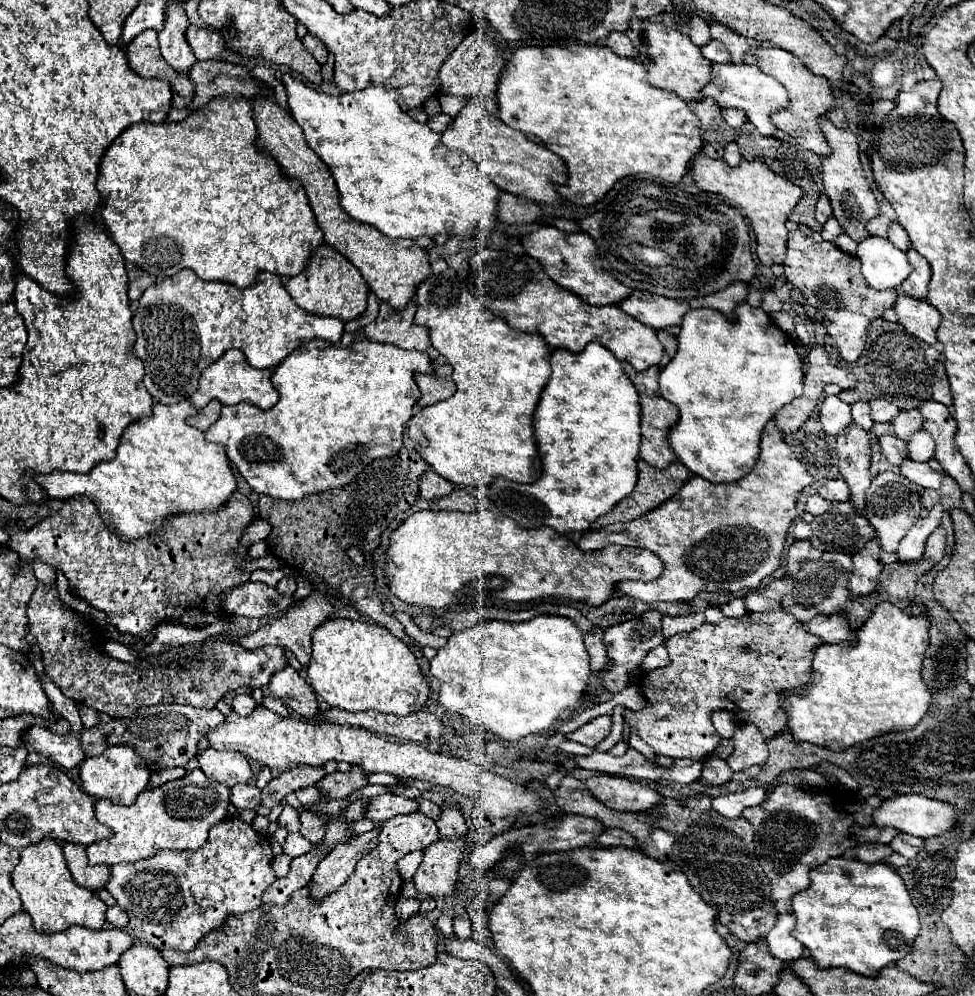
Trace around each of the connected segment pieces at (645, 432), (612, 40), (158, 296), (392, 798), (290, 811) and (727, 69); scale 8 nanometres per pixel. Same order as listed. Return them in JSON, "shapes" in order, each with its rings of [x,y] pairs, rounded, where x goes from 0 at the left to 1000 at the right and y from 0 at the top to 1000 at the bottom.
{"shapes":[[[[638,363],[638,369],[644,376],[644,380],[648,382],[650,390],[652,390],[652,394],[656,398],[656,408],[658,408],[658,450],[656,450],[656,460],[663,462],[665,466],[673,468],[673,470],[681,470],[681,468],[685,468],[687,464],[693,462],[693,456],[687,450],[683,438],[685,438],[687,428],[691,428],[691,424],[695,422],[695,410],[675,396],[675,373],[677,373],[677,369],[671,367],[671,369],[665,369],[661,373],[654,373],[654,371],[650,371],[650,367],[646,363]]],[[[626,32],[622,38],[622,46],[640,58],[652,58],[654,56],[654,50],[648,46],[646,38],[640,32]]],[[[191,269],[150,289],[142,305],[144,307],[135,319],[137,333],[139,333],[139,345],[135,347],[135,355],[148,363],[148,369],[150,369],[148,388],[152,390],[156,400],[164,406],[181,406],[195,400],[203,390],[205,376],[217,363],[222,363],[228,357],[228,353],[232,353],[234,349],[248,351],[261,369],[279,371],[295,355],[299,355],[299,351],[304,351],[308,345],[322,339],[330,339],[334,343],[347,345],[353,333],[353,325],[347,319],[322,317],[310,311],[308,307],[304,307],[297,295],[291,291],[289,281],[283,275],[273,272],[265,276],[263,284],[258,287],[244,289],[232,283],[211,283],[203,279],[199,271]]],[[[396,795],[396,797],[379,801],[379,805],[373,813],[373,821],[388,827],[388,825],[396,825],[402,819],[418,817],[418,815],[425,815],[425,813],[429,813],[429,807],[425,803]]],[[[293,807],[293,809],[291,809],[291,813],[289,813],[289,817],[285,819],[285,827],[287,827],[289,831],[293,831],[295,835],[304,835],[304,833],[308,831],[308,823],[306,823],[306,813],[304,813],[302,809]]],[[[730,64],[730,80],[718,90],[720,98],[732,98],[741,108],[761,108],[767,114],[767,120],[777,129],[779,135],[792,137],[796,127],[790,120],[790,112],[808,106],[806,88],[794,78],[777,70],[777,66],[765,64]]]]}

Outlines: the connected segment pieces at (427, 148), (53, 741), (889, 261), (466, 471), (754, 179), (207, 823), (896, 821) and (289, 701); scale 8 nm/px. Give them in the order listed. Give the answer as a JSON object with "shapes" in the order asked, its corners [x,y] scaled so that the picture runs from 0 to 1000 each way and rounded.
{"shapes":[[[[297,74],[289,76],[289,84],[293,86],[297,114],[312,131],[316,147],[338,169],[349,193],[349,207],[357,217],[384,227],[400,239],[445,239],[453,233],[482,239],[486,233],[507,231],[511,187],[507,187],[498,177],[492,177],[486,163],[475,159],[470,152],[459,151],[453,145],[451,135],[412,112],[402,88],[379,84],[373,90],[338,96],[318,88]]],[[[84,725],[74,731],[74,737],[59,739],[45,729],[31,729],[25,733],[25,749],[37,753],[51,761],[51,765],[64,771],[78,771],[86,763],[86,755],[80,747],[80,737],[84,733]]],[[[886,239],[884,243],[880,243],[878,257],[884,263],[884,277],[898,291],[921,289],[935,273],[929,255],[911,239]]],[[[459,269],[451,275],[443,275],[427,289],[429,311],[427,325],[435,325],[441,331],[443,347],[466,369],[468,396],[459,402],[433,410],[418,424],[418,438],[427,446],[427,454],[464,486],[476,488],[501,488],[509,478],[517,478],[527,484],[548,484],[554,478],[554,460],[546,436],[546,416],[550,412],[554,394],[564,380],[564,347],[550,333],[533,333],[515,319],[503,315],[494,303],[482,295],[470,275]]],[[[716,153],[714,159],[710,159],[710,181],[716,189],[732,195],[741,195],[747,201],[755,203],[757,209],[763,211],[767,217],[771,231],[775,235],[775,255],[782,265],[802,265],[804,251],[806,251],[806,221],[816,203],[823,197],[823,191],[812,185],[808,179],[796,175],[790,171],[790,167],[784,163],[784,159],[773,161],[759,161],[757,167],[749,167],[745,161],[732,161],[726,159],[722,153]]],[[[201,771],[189,781],[166,787],[164,791],[150,791],[142,797],[133,809],[115,807],[113,803],[98,803],[98,821],[117,833],[113,843],[96,845],[88,851],[92,867],[117,869],[123,865],[137,865],[154,861],[166,851],[203,853],[213,843],[213,833],[234,819],[236,791],[228,785],[213,783],[213,779]]],[[[925,797],[907,803],[894,817],[896,829],[919,831],[927,837],[952,841],[968,837],[976,829],[976,809],[956,805],[939,797]]],[[[293,669],[287,675],[279,677],[275,691],[281,701],[287,701],[308,719],[322,721],[326,717],[326,703],[318,693],[318,687],[299,669]]]]}

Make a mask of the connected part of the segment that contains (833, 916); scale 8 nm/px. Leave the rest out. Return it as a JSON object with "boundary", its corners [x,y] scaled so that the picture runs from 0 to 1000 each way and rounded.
{"boundary":[[[851,861],[847,867],[837,869],[831,876],[831,890],[812,902],[812,916],[818,922],[812,938],[831,954],[831,960],[839,972],[847,974],[864,970],[892,982],[901,980],[907,970],[927,962],[935,954],[935,946],[944,936],[942,916],[923,878],[905,865],[886,867],[882,863]]]}

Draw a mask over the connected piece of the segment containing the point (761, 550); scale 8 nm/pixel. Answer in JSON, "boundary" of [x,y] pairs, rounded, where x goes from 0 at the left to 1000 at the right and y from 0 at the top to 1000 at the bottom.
{"boundary":[[[790,422],[784,430],[779,442],[779,458],[773,470],[759,482],[751,486],[728,486],[718,478],[710,478],[693,498],[675,508],[673,512],[661,516],[658,520],[644,526],[628,526],[615,532],[599,534],[593,542],[595,552],[615,552],[626,546],[654,548],[671,554],[679,566],[681,574],[669,584],[636,584],[632,588],[634,596],[644,600],[652,600],[658,604],[691,604],[691,602],[710,602],[716,594],[726,592],[761,592],[761,590],[777,590],[782,580],[792,576],[800,568],[800,560],[804,554],[806,536],[810,524],[816,520],[816,498],[829,486],[833,486],[833,478],[827,474],[823,464],[814,458],[814,454],[804,444],[804,438]]]}

